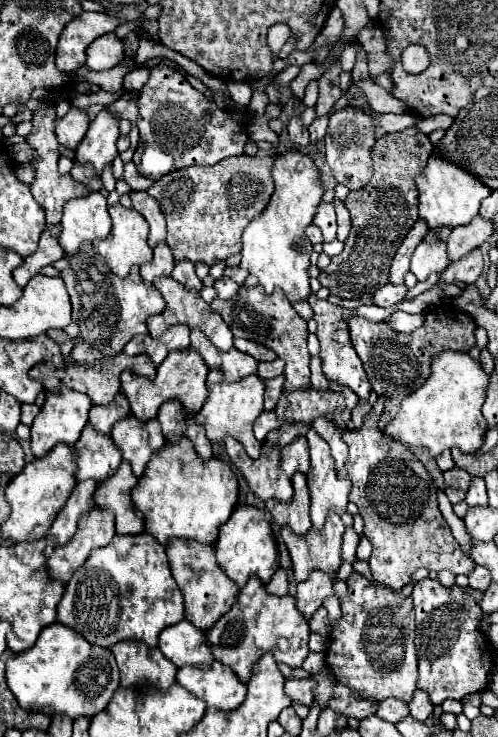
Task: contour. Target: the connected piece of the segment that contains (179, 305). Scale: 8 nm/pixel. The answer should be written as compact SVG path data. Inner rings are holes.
M156 278L154 288L164 296L164 300L166 300L166 310L164 310L162 314L158 314L158 316L148 318L148 330L150 330L150 336L152 336L152 338L160 338L160 334L164 334L164 330L168 330L170 326L186 324L190 330L200 330L218 350L226 352L226 350L232 348L234 336L232 336L230 328L228 328L226 322L220 318L220 314L216 314L216 312L210 310L210 304L206 304L206 302L200 298L198 290L194 290L194 288L188 290L188 288L184 288L182 284L178 284L174 278Z

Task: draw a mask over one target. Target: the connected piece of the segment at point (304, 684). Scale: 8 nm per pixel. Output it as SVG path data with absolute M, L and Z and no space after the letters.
M288 680L284 692L290 696L292 702L312 706L314 690L316 690L316 680Z

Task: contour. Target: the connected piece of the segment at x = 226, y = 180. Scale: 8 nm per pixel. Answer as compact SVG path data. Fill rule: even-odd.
M234 156L226 158L224 162L218 162L214 166L192 166L184 170L174 170L154 182L150 190L146 190L152 198L158 200L162 214L166 216L168 222L168 246L174 254L176 262L188 260L192 264L216 264L220 260L226 260L232 254L238 254L242 250L240 236L244 228L268 206L270 196L274 192L274 182L272 182L272 162L274 156Z

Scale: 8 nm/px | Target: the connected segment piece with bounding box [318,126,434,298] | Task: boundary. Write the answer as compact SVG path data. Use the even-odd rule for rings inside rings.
M410 126L402 132L384 134L372 148L374 174L368 186L350 192L346 208L352 216L352 230L342 254L334 256L328 268L318 276L320 284L338 298L364 298L372 296L380 286L388 284L390 262L402 244L402 238L410 232L418 220L418 190L416 176L422 174L434 146L426 134Z

